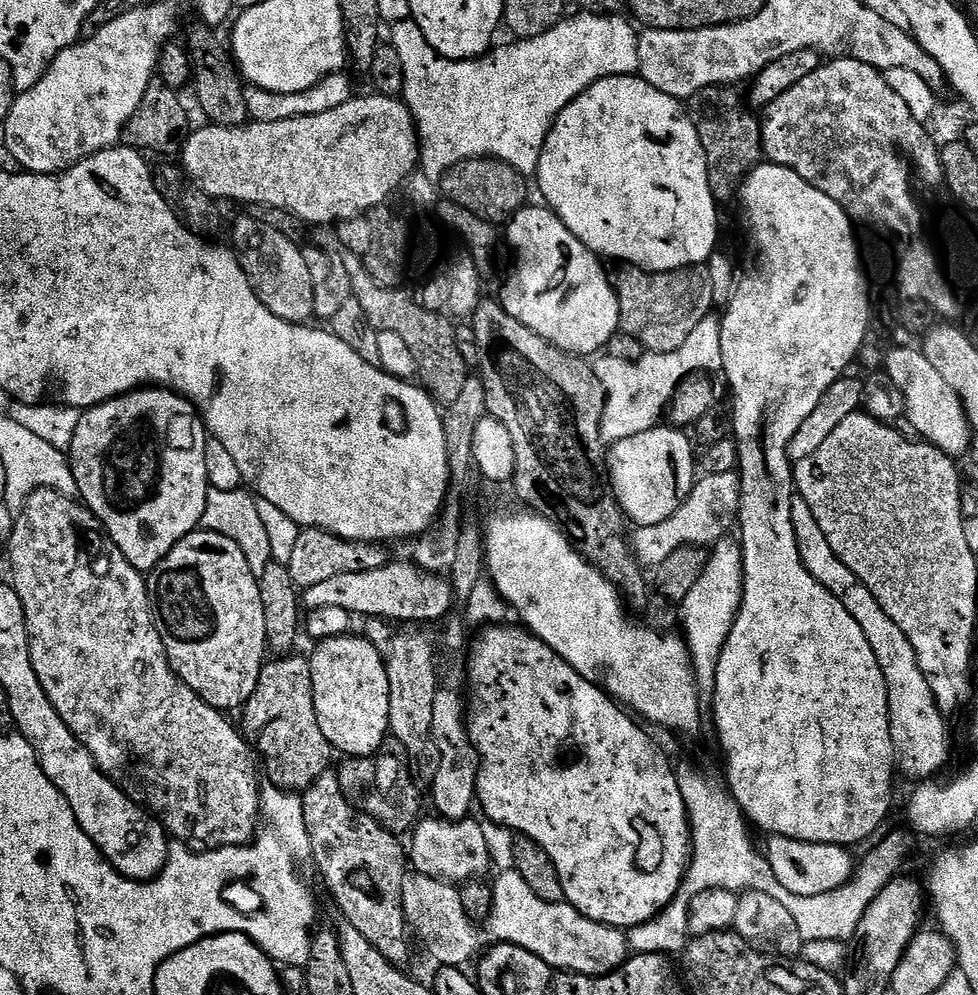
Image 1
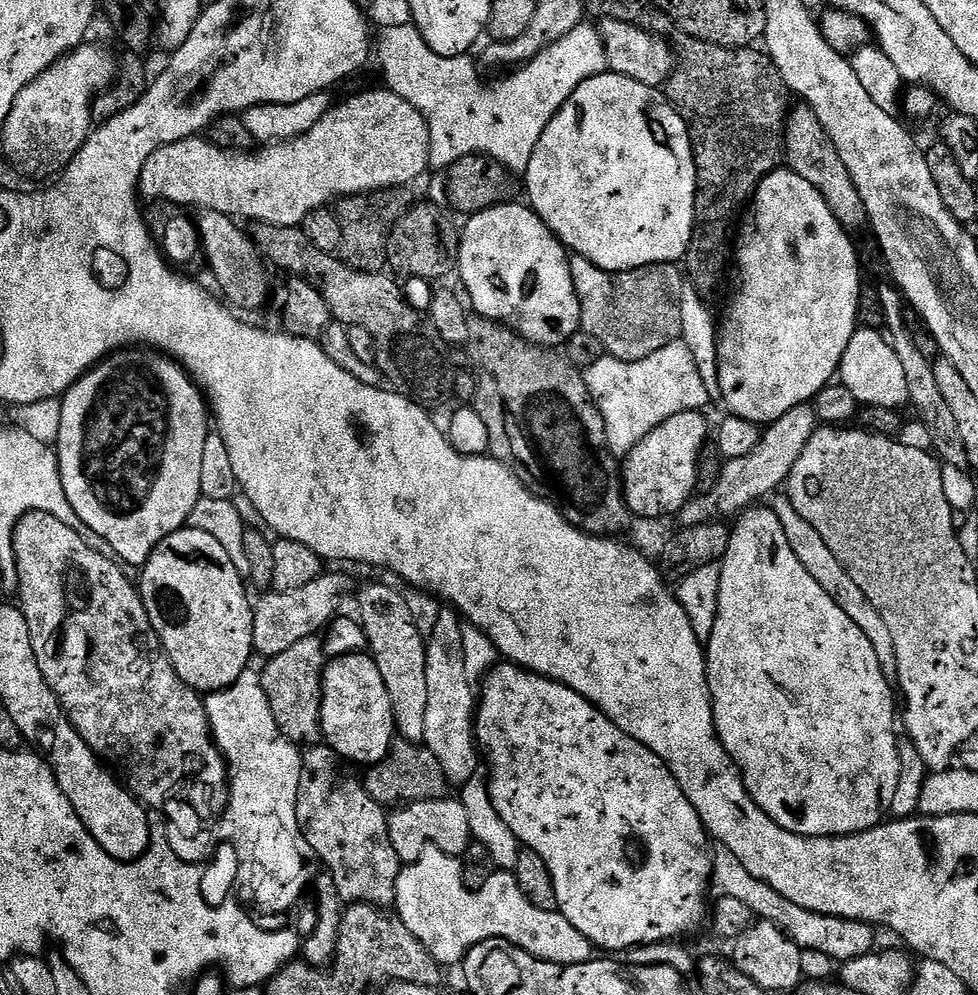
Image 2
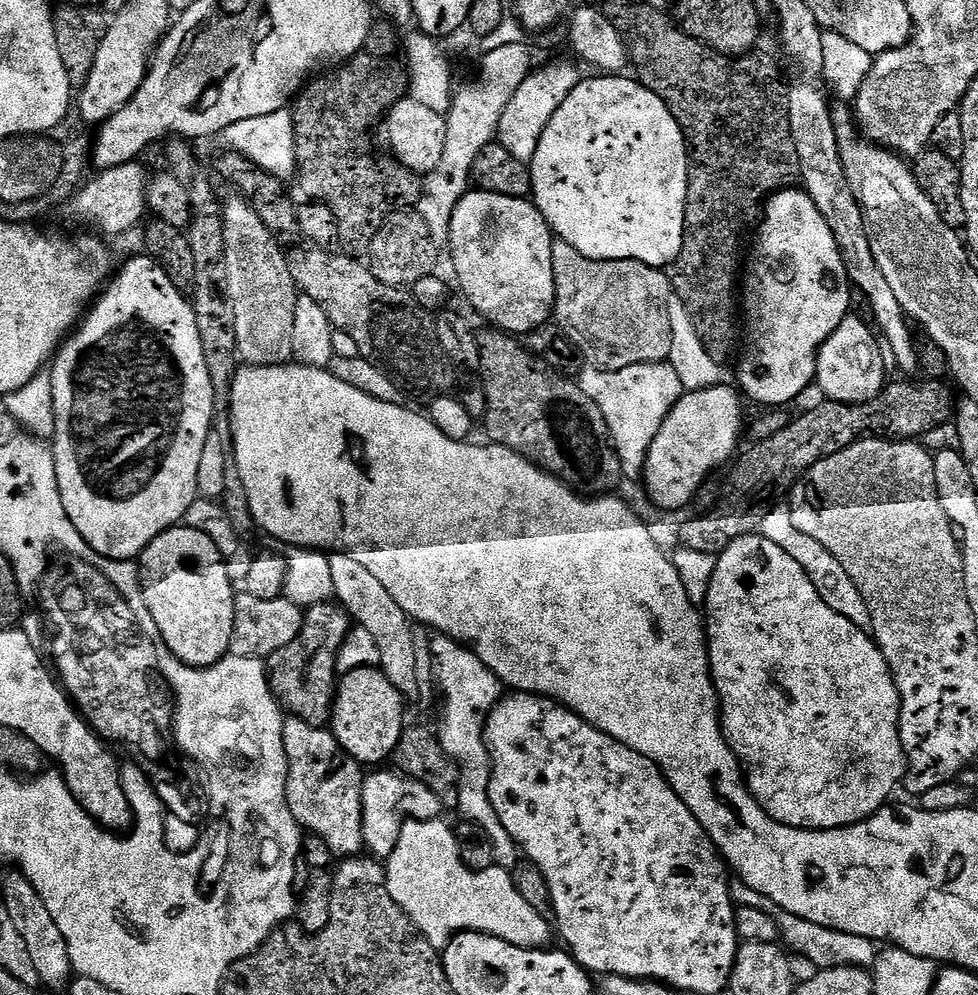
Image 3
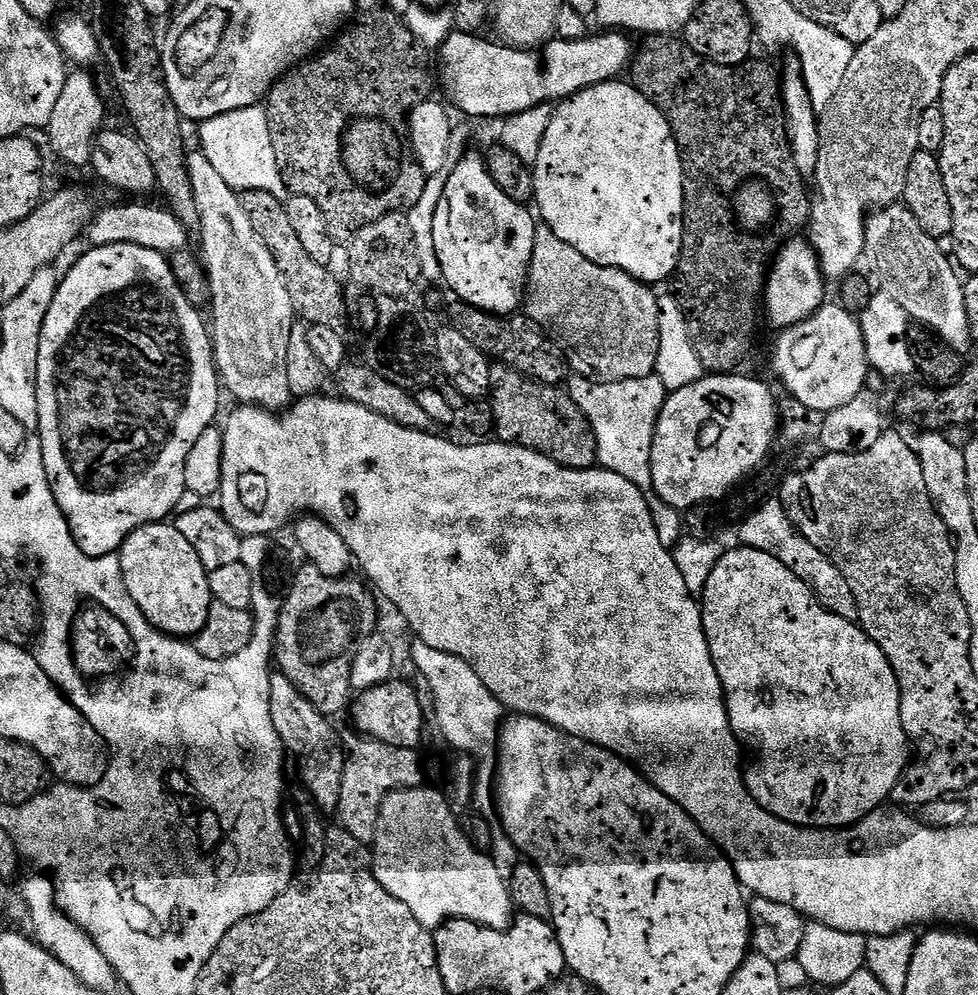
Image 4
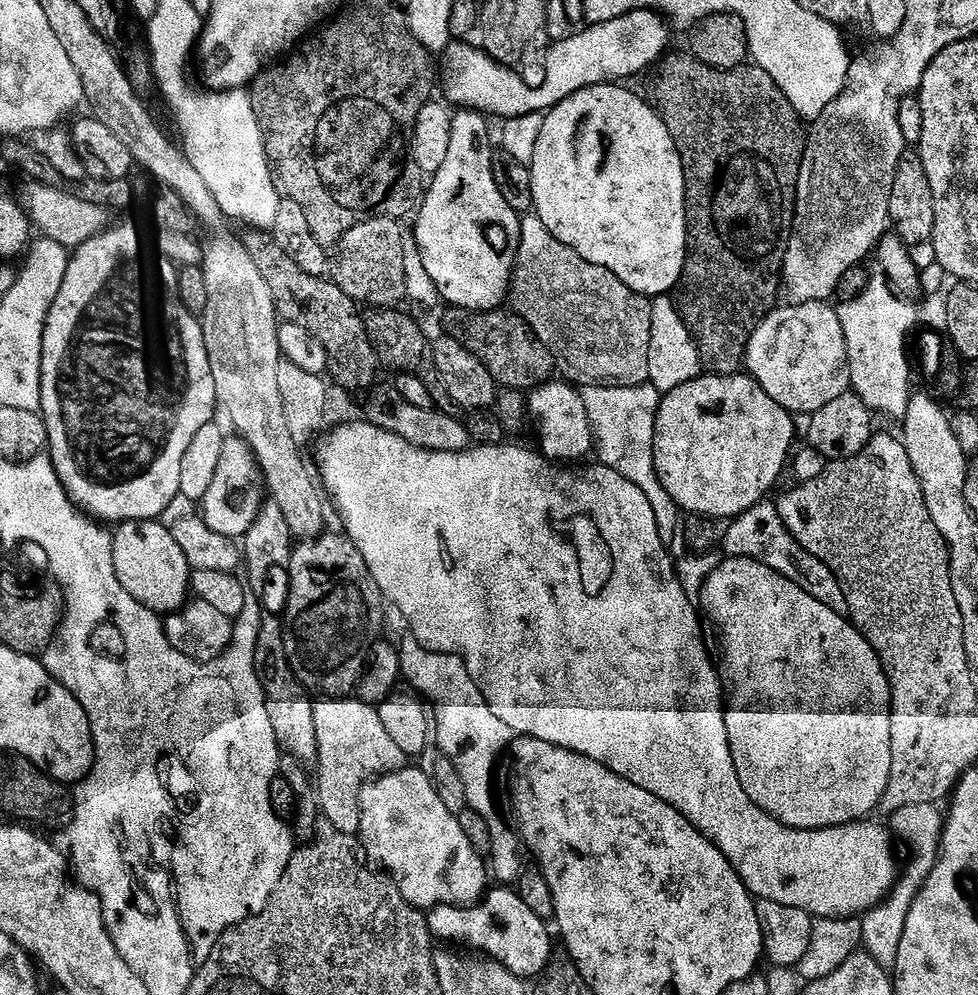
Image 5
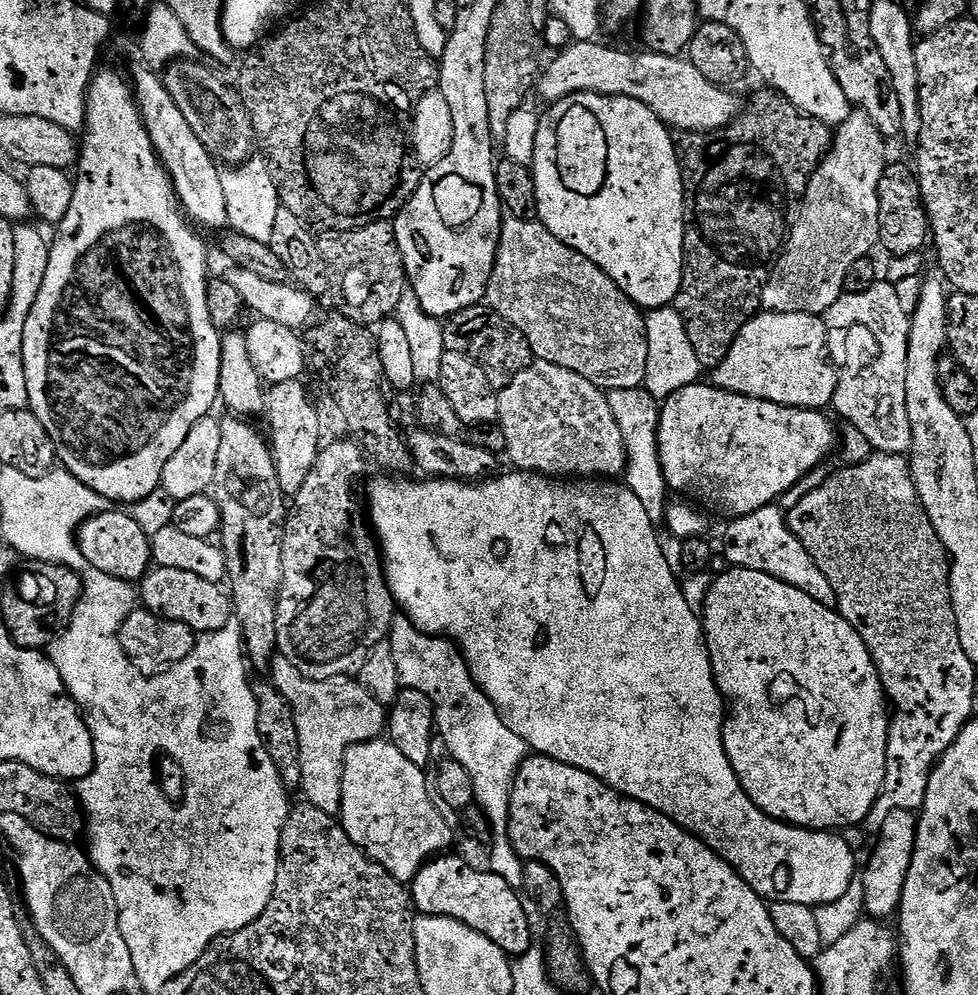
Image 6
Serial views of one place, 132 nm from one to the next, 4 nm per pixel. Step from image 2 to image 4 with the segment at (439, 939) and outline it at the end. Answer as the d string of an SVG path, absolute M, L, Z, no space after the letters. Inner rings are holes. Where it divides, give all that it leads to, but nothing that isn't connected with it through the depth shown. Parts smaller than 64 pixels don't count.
M428 787L404 788L401 792L391 792L384 799L374 841L374 871L378 882L382 882L398 902L406 902L410 914L414 914L414 918L429 930L439 928L451 918L469 920L505 932L512 926L514 905L509 881L505 873L504 876L500 873L501 865L487 851L475 848L468 841L449 797Z

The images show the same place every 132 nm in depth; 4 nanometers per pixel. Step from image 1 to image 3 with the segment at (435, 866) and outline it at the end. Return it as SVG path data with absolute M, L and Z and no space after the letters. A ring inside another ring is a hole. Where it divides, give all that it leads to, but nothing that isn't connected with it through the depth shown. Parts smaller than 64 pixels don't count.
M384 770L373 771L376 772L373 776L368 774L364 778L364 789L362 790L362 810L364 811L362 832L364 834L365 849L373 857L386 858L394 850L404 822L406 820L437 819L441 815L440 808L442 808L442 801L438 798L438 794L434 794L434 790L430 790L430 786L426 786L421 780L416 780L414 777L399 770L391 770L392 772L380 771Z

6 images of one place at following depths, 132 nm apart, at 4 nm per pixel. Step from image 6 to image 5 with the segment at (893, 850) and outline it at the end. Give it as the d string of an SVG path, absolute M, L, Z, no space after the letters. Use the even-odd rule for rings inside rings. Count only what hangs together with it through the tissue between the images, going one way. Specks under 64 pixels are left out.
M919 803L916 806L905 806L890 818L890 832L897 841L900 840L912 851L908 865L903 865L898 879L891 891L876 905L868 909L862 916L862 948L880 963L884 969L896 967L898 948L902 946L902 930L906 930L906 920L910 918L910 906L914 906L914 898L922 890L926 878L930 878L930 870L934 870L936 859L940 853L940 839L944 836L944 821L941 809L936 804Z

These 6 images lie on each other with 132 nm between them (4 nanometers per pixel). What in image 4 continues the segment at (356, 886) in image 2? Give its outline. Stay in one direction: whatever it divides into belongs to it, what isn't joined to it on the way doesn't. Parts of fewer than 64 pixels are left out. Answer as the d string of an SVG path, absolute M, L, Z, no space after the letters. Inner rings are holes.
M280 671L272 672L270 678L270 718L278 738L284 743L287 755L296 759L300 767L300 776L308 787L311 799L321 810L339 809L344 778L346 753L342 747L341 737L336 737L332 729L333 721L320 713Z

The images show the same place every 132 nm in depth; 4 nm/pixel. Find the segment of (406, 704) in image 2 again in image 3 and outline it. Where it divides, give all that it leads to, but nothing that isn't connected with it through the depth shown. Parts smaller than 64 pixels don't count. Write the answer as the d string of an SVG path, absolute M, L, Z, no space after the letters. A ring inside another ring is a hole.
M333 551L328 556L330 574L334 574L335 599L341 607L347 609L351 619L361 628L370 631L377 640L381 651L380 669L384 672L394 688L402 693L405 699L414 700L418 697L417 662L415 662L414 624L402 610L398 602L387 591L362 562L345 552Z

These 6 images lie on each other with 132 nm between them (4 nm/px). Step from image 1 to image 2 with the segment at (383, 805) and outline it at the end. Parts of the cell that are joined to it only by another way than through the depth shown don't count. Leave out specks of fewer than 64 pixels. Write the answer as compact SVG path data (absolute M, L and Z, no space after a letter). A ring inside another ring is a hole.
M393 739L390 750L382 762L371 765L362 776L364 788L378 803L385 806L403 806L419 800L443 800L449 795L450 785L442 766L423 743Z

